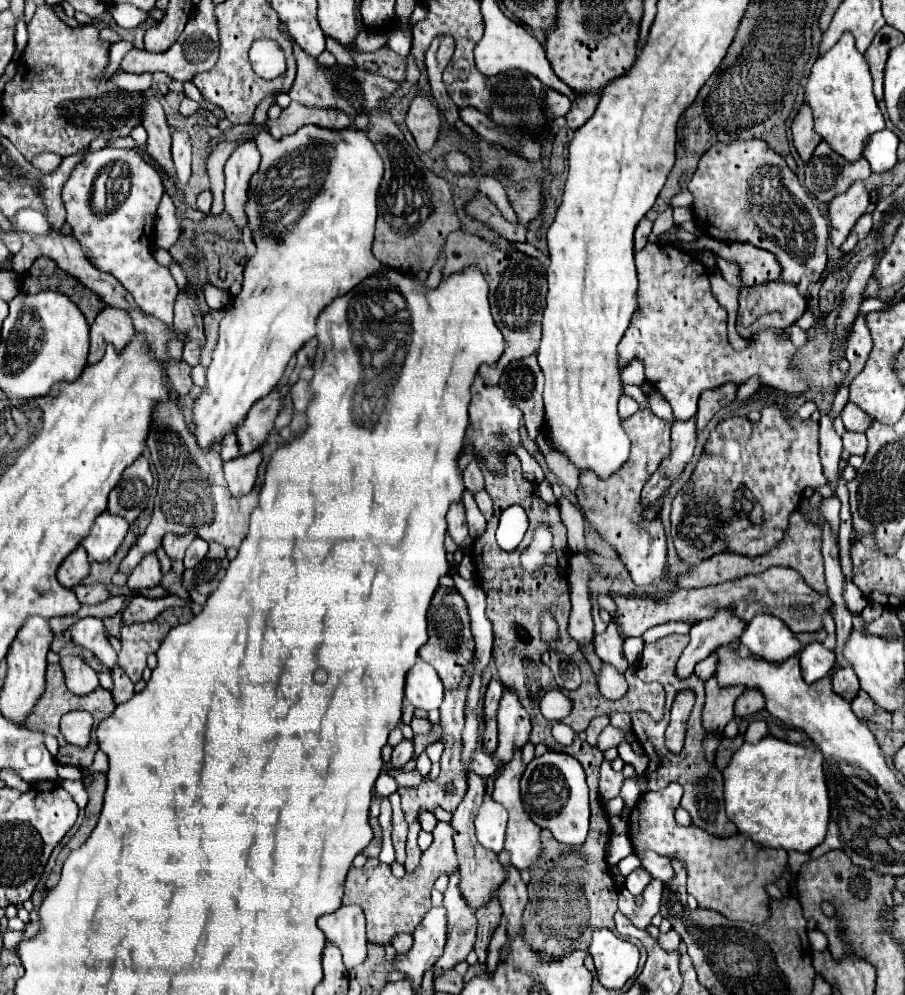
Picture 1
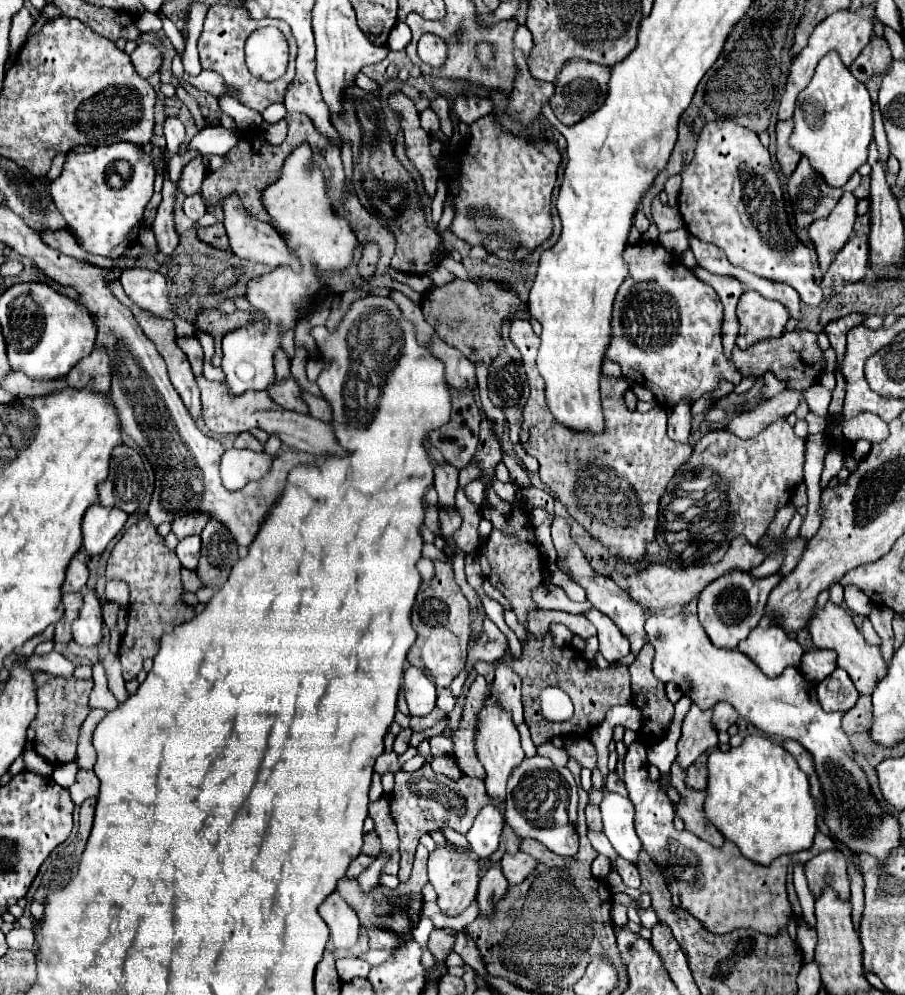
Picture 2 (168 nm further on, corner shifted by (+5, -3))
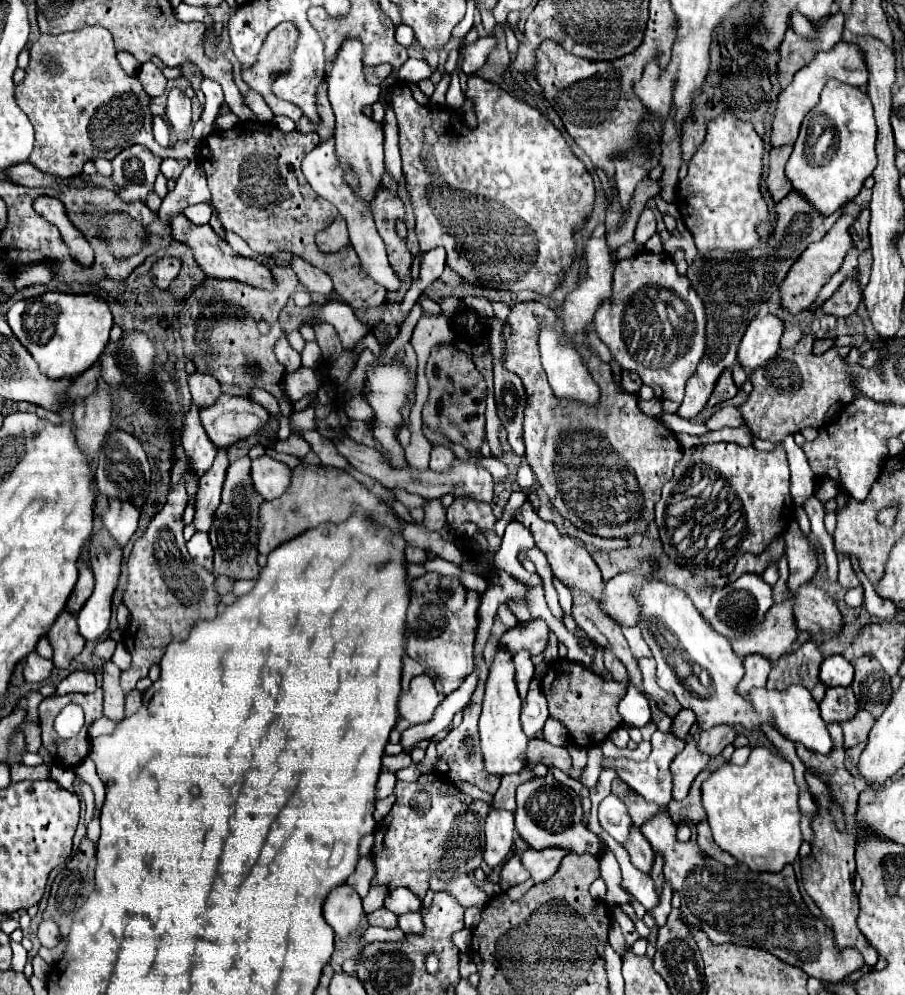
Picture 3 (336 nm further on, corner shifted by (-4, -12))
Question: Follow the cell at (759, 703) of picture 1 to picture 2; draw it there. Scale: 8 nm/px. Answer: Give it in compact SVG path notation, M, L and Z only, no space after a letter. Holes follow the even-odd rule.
M718 703L714 713L712 713L712 727L718 733L726 731L732 723L736 723L736 719L738 719L738 713L728 703Z

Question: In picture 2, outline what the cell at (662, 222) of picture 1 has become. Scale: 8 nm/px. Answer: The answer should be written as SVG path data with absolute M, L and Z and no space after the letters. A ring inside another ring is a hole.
M677 174L671 176L665 183L664 191L668 195L667 204L670 205L671 207L678 205L678 195L680 191L681 181L682 179L680 174Z

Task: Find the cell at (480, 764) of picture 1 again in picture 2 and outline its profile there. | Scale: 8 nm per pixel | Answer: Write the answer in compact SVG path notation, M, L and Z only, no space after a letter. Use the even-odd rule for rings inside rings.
M486 805L478 813L472 829L466 833L466 839L470 843L470 849L480 857L490 857L500 843L500 833L504 827L502 811L496 805Z

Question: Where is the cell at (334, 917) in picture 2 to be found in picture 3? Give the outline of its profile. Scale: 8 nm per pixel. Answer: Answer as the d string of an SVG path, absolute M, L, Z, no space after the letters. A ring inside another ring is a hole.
M347 884L337 886L325 900L323 916L327 924L335 930L339 940L351 940L361 930L363 920L363 906L361 896Z

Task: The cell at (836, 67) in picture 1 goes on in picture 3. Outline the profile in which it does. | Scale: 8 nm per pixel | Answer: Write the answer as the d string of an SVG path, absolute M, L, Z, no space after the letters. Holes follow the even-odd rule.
M829 80L823 88L821 102L805 116L795 150L785 168L793 190L799 190L819 212L823 212L823 216L833 214L839 206L859 194L863 182L875 170L875 134L873 104L867 92L859 86ZM825 132L831 132L831 140L819 144Z

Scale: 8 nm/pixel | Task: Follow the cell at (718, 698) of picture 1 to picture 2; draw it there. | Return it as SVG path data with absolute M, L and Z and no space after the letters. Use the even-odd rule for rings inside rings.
M690 707L684 723L682 737L678 741L676 763L682 769L688 769L706 749L714 749L718 745L718 733L710 723L712 711L702 711L698 707Z

